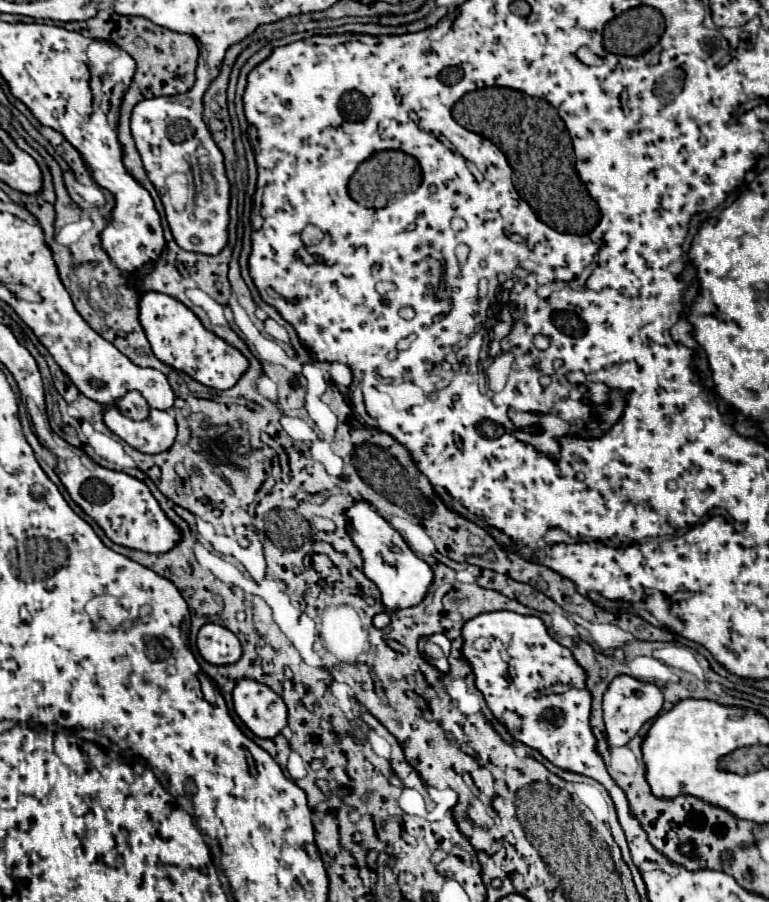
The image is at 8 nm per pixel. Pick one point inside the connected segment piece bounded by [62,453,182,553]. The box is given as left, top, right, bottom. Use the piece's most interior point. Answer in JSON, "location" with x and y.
{"location":[123,506]}

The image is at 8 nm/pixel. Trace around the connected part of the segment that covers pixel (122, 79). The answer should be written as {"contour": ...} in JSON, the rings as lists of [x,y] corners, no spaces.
{"contour":[[[120,53],[120,61],[112,61],[108,65],[108,75],[106,75],[106,81],[114,81],[114,83],[122,83],[124,87],[130,85],[132,81],[132,75],[134,75],[134,63],[128,55]]]}

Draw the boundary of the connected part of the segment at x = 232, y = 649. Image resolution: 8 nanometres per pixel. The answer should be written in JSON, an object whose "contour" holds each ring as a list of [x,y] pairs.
{"contour":[[[206,623],[198,633],[198,651],[208,663],[228,665],[240,659],[242,645],[230,629]]]}

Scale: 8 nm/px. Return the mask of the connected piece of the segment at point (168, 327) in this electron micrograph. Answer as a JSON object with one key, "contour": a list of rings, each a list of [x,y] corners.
{"contour":[[[154,291],[146,293],[140,299],[140,323],[146,331],[154,355],[162,363],[188,373],[192,379],[204,383],[206,387],[230,389],[248,369],[248,359],[236,347],[228,345],[224,339],[208,331],[184,303],[176,301],[170,295]]]}

